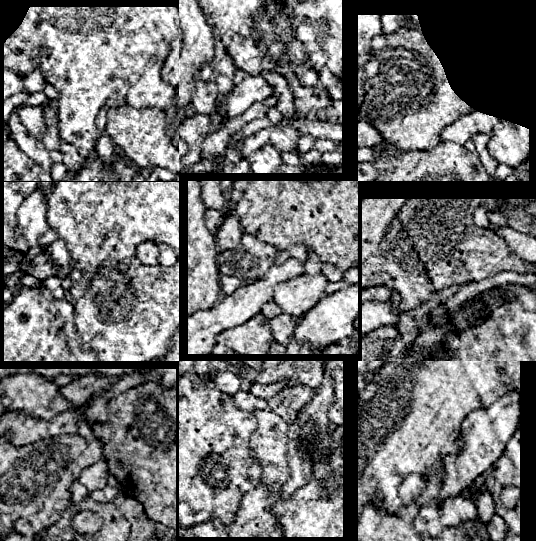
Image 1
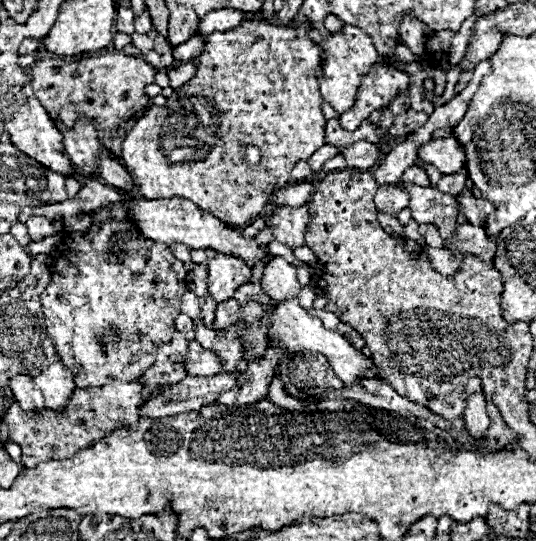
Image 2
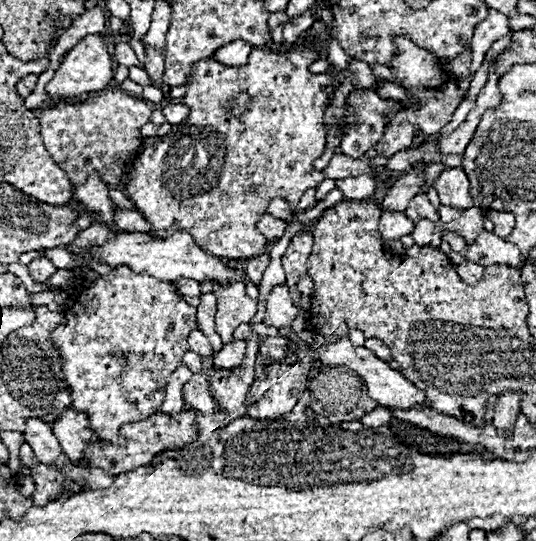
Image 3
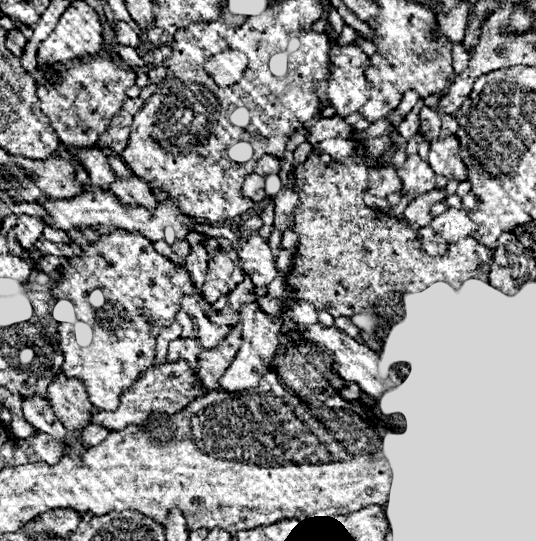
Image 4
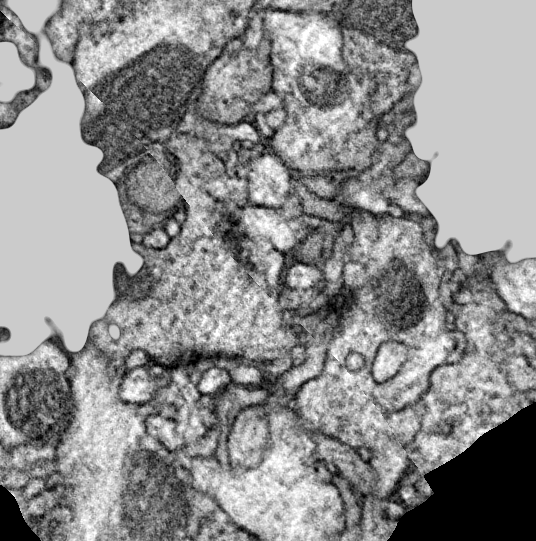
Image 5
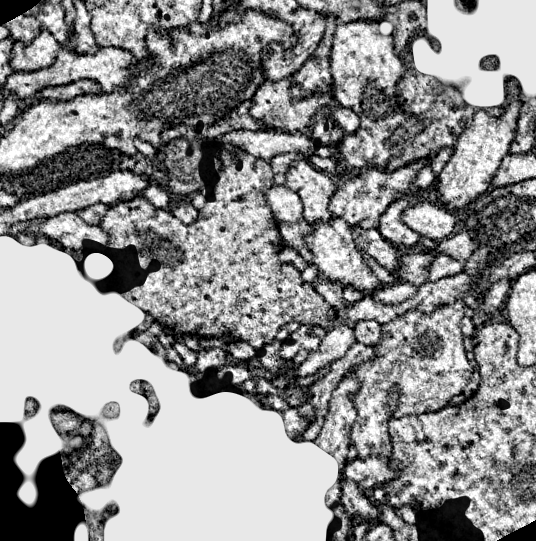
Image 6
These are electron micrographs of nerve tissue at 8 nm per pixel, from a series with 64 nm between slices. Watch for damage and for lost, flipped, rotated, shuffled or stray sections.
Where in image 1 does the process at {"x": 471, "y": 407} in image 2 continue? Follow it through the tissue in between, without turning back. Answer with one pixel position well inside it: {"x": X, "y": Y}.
{"x": 533, "y": 250}

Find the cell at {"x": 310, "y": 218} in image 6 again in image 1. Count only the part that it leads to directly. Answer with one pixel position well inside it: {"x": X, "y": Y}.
{"x": 254, "y": 340}

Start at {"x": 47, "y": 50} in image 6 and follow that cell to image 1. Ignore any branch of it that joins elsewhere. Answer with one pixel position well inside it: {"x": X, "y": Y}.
{"x": 486, "y": 433}

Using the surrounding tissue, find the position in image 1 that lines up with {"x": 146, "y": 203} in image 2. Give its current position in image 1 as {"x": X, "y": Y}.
{"x": 136, "y": 376}

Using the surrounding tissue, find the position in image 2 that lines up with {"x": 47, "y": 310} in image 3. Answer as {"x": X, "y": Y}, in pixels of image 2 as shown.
{"x": 41, "y": 272}

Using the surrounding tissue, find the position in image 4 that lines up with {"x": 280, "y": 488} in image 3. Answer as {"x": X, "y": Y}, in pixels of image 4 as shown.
{"x": 247, "y": 464}

